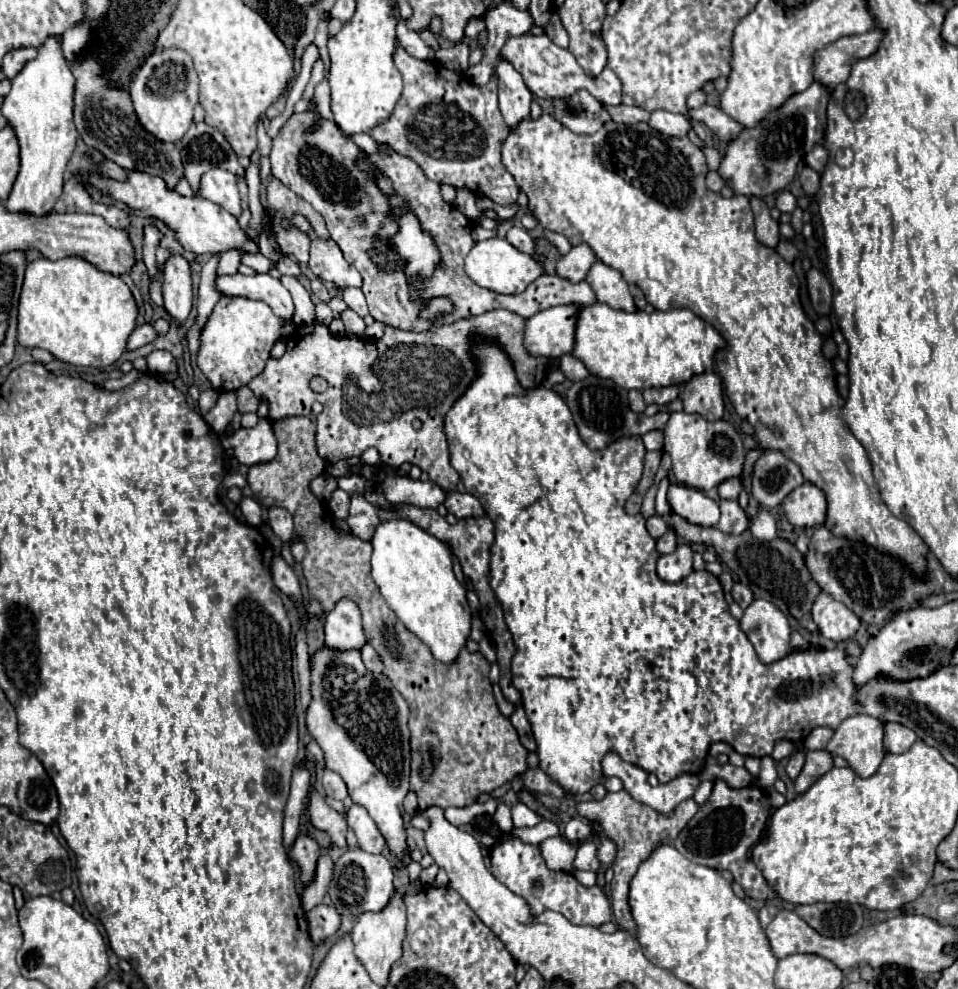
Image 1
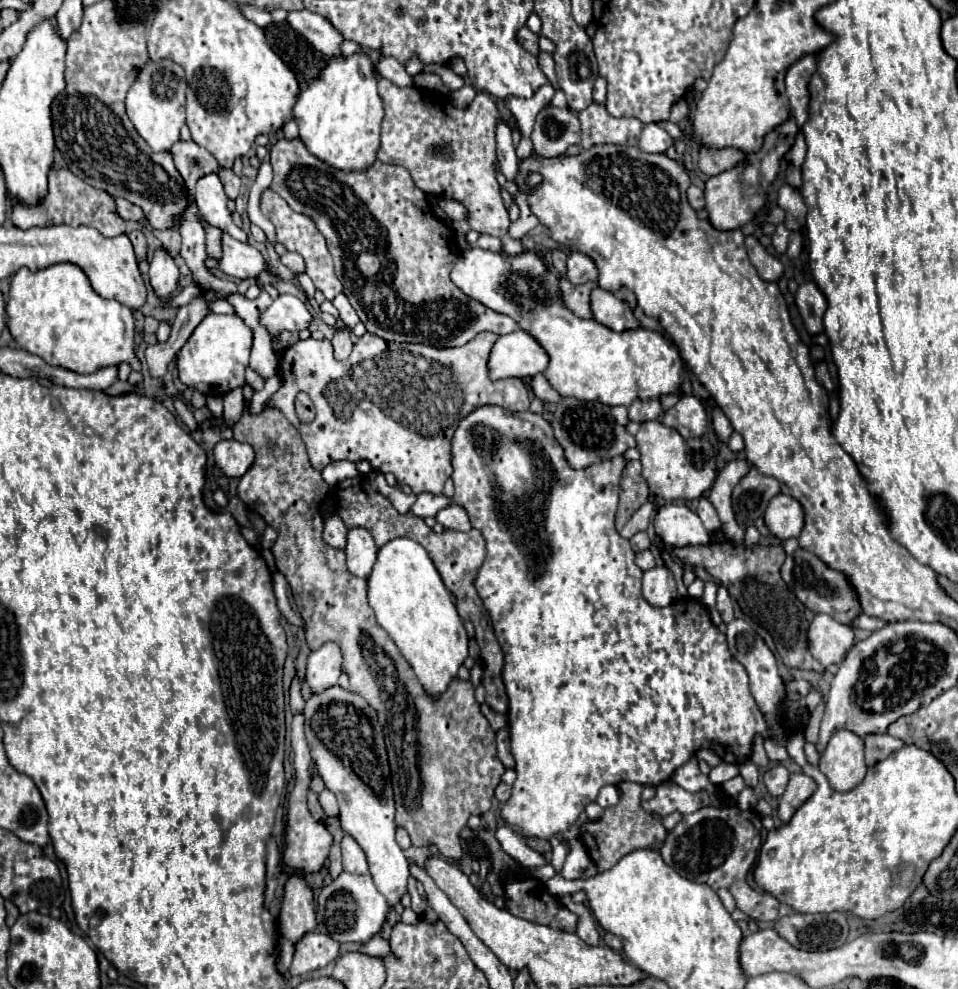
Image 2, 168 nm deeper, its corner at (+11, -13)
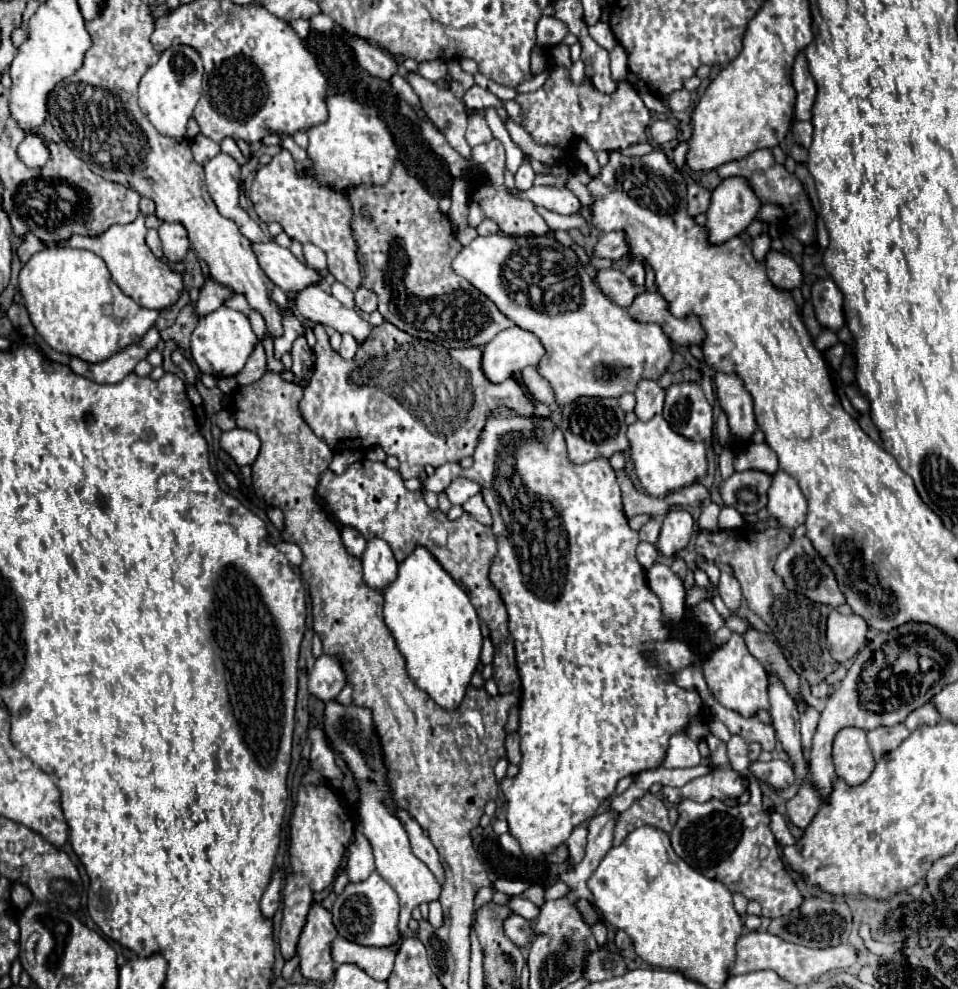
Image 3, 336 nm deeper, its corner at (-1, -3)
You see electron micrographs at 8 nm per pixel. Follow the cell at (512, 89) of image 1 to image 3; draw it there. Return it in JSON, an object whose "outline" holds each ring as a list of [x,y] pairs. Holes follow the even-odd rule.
{"outline":[[[522,163],[520,169],[516,171],[516,189],[518,191],[528,191],[534,185],[534,171],[530,163]]]}

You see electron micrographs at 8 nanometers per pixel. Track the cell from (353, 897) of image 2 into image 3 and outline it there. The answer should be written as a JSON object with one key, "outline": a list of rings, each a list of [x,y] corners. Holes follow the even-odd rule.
{"outline":[[[374,871],[362,883],[348,883],[344,893],[334,901],[332,915],[334,927],[340,937],[366,945],[366,947],[390,947],[400,941],[398,917],[400,913],[399,898],[396,891]]]}

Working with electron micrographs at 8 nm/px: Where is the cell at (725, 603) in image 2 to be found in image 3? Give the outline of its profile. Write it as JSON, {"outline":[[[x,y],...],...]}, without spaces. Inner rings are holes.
{"outline":[[[722,573],[720,581],[718,581],[718,593],[722,597],[722,601],[726,603],[726,607],[730,611],[736,611],[740,607],[740,599],[742,599],[742,591],[740,591],[740,583],[732,573]]]}

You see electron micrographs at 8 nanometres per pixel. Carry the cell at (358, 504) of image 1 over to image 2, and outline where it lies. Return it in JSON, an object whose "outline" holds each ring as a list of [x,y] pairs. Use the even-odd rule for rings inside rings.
{"outline":[[[352,527],[348,531],[348,543],[344,553],[346,553],[346,565],[350,573],[358,577],[368,577],[372,565],[376,563],[378,545],[374,543],[372,535],[364,527]]]}

